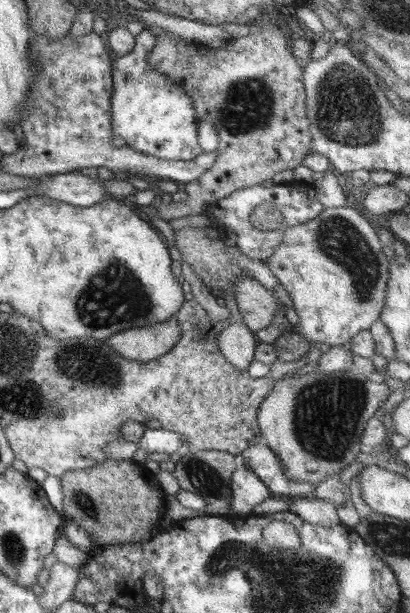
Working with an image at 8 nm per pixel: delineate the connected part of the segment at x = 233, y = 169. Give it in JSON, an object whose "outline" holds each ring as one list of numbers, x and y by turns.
{"outline":[[261,20,249,28,246,35,232,38,223,48,190,44,185,40,172,38,165,33,157,35,157,46,148,54,148,63,156,71,171,79,193,100,193,108,199,122,207,120,219,136,217,161,209,171,205,171,195,182,185,183,187,199,183,203,171,202,148,211,159,219,169,221,188,215,203,213,206,207,241,189,247,189,272,179,275,173,294,169,301,165,303,158,315,151,309,131,305,87,303,86,303,64,291,54,290,34,273,20]]}

